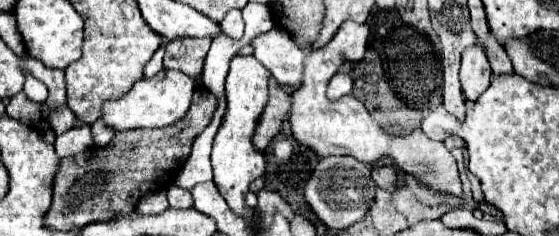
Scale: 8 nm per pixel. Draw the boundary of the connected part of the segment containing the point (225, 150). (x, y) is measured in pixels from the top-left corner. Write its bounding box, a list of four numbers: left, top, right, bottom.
[211,56,271,220]

